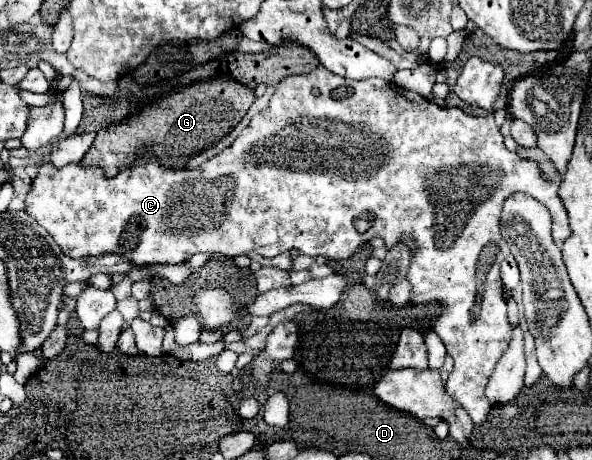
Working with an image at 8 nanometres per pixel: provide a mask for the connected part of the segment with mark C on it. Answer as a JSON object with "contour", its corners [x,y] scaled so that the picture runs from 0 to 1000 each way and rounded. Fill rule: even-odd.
{"contour":[[[537,141],[517,163],[493,163],[483,167],[470,193],[463,198],[456,228],[426,254],[422,272],[399,298],[399,307],[382,320],[375,333],[358,341],[355,350],[341,354],[331,367],[280,367],[274,363],[253,333],[243,333],[236,354],[226,363],[206,367],[189,389],[176,385],[176,372],[169,363],[142,367],[135,359],[115,359],[115,363],[88,363],[88,354],[74,354],[64,367],[64,380],[54,393],[54,407],[44,424],[44,459],[91,515],[91,524],[105,537],[105,546],[118,559],[142,559],[142,554],[179,554],[179,550],[203,550],[226,576],[250,576],[250,572],[307,572],[328,550],[375,550],[382,559],[416,554],[419,546],[432,546],[443,559],[466,559],[480,546],[503,541],[514,554],[537,559],[547,554],[551,563],[584,563],[588,546],[591,554],[605,541],[608,528],[625,524],[632,515],[645,515],[652,537],[666,537],[672,528],[682,528],[693,550],[693,585],[689,585],[689,611],[696,615],[693,650],[696,659],[743,659],[747,685],[733,698],[733,711],[740,711],[740,728],[753,750],[757,772],[767,780],[767,802],[753,828],[753,854],[774,872],[774,880],[794,902],[801,924],[811,924],[821,915],[831,880],[818,859],[818,841],[834,807],[834,793],[848,776],[848,767],[858,759],[861,733],[865,733],[865,707],[858,698],[858,672],[855,650],[848,633],[848,607],[845,607],[845,572],[861,554],[861,541],[855,524],[845,511],[845,463],[855,428],[868,420],[892,420],[902,433],[909,433],[916,446],[926,450],[932,472],[932,515],[936,524],[949,528],[963,515],[963,489],[956,472],[956,454],[949,446],[949,433],[943,428],[943,407],[949,393],[949,376],[939,376],[936,389],[926,389],[909,350],[882,346],[875,333],[865,333],[851,320],[851,293],[845,289],[836,267],[834,248],[824,246],[821,254],[797,254],[770,233],[743,233],[723,215],[716,215],[706,202],[686,198],[679,189],[669,189],[666,180],[645,176],[645,172],[618,172],[618,176],[588,176],[574,163],[557,159],[547,150],[547,141]],[[527,189],[544,189],[544,207],[530,211]],[[574,324],[588,324],[588,341],[574,341]],[[811,672],[834,672],[831,689],[811,689]]]}

